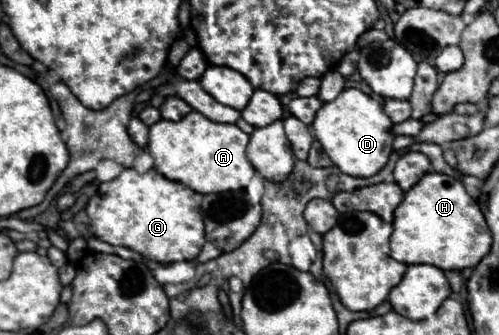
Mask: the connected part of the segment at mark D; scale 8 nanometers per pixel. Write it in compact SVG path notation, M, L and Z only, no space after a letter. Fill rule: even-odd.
M344 89L332 103L324 103L312 123L316 139L332 159L332 163L346 175L372 177L386 163L392 153L392 121L382 105L358 89Z

